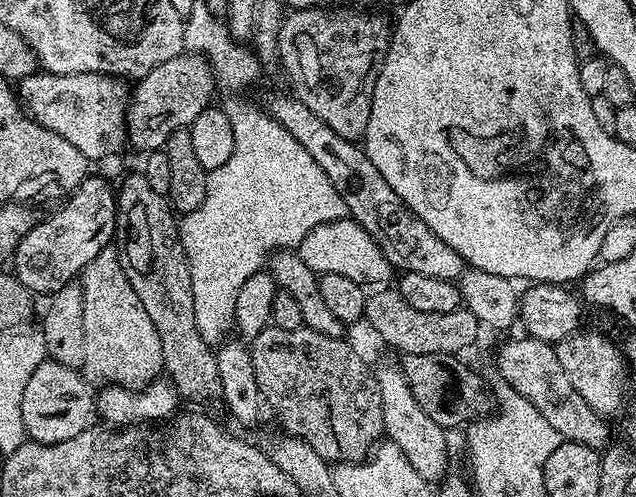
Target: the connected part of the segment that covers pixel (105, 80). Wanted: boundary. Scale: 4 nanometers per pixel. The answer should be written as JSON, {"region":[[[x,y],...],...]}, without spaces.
{"region":[[[36,71],[33,75],[29,75],[25,79],[21,79],[17,83],[17,96],[26,112],[34,117],[39,124],[44,125],[49,131],[57,131],[57,135],[61,135],[61,139],[65,139],[69,143],[73,143],[73,147],[77,147],[77,151],[81,151],[81,155],[87,157],[88,162],[95,163],[102,157],[111,157],[114,153],[119,153],[128,144],[127,140],[127,107],[129,104],[129,85],[128,82],[118,77],[112,77],[109,73],[74,73],[73,75],[57,75],[46,71]]]}

